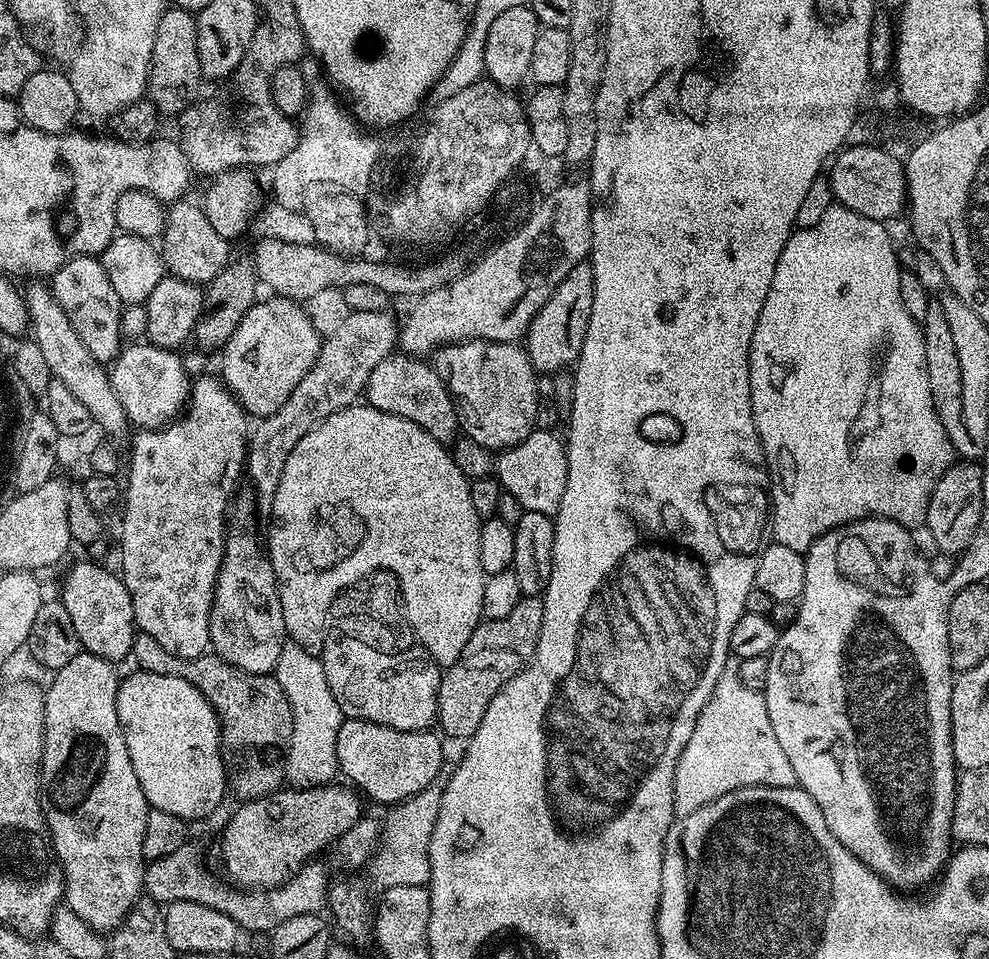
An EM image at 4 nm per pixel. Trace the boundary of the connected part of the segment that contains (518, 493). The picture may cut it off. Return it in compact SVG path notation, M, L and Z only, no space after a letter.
M533 430L524 440L503 449L495 457L494 475L501 489L518 498L525 512L537 512L555 517L566 490L568 473L568 450L563 439L556 437L552 430Z

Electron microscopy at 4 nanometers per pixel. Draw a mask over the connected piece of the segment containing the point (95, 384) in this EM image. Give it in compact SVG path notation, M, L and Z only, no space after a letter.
M32 282L26 288L26 299L28 302L28 319L30 321L30 336L42 350L42 355L46 358L46 366L49 367L51 375L55 379L66 382L70 390L81 399L92 415L92 423L97 429L104 432L124 432L130 428L130 421L122 402L118 402L118 394L114 394L112 377L109 369L105 365L99 364L86 350L86 345L82 343L82 338L78 338L74 326L70 326L70 318L62 314L62 306L52 296L51 287L42 285L40 282Z

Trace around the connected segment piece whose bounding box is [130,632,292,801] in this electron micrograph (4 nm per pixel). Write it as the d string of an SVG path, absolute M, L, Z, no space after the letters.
M145 632L134 638L130 656L136 659L139 671L182 678L208 699L220 720L220 743L231 795L233 792L240 796L241 801L257 800L285 783L284 761L292 741L292 707L275 675L247 672L215 654L178 658Z

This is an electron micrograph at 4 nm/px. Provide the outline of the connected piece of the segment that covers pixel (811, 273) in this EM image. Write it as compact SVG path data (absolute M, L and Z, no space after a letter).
M833 210L818 221L818 226L796 228L793 231L792 237L786 242L778 258L778 266L774 266L770 294L766 294L766 302L762 302L762 314L758 314L758 326L754 326L748 355L750 402L754 414L754 426L758 430L770 481L771 539L782 546L806 550L819 536L832 528L841 528L843 524L850 524L854 520L866 520L869 516L881 516L883 520L893 520L905 526L923 525L930 494L938 478L942 478L942 474L946 474L946 470L954 462L952 443L938 418L930 390L923 327L910 314L906 314L906 306L902 306L900 296L896 300L896 306L880 306L882 298L888 298L894 294L842 292L846 254L856 248L858 230L868 228L870 221L872 221L872 232L880 232L880 256L872 256L872 280L900 280L902 269L900 261L896 259L896 246L889 229L881 221L871 220L862 214L854 214L847 210Z

